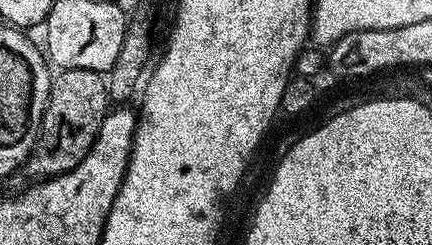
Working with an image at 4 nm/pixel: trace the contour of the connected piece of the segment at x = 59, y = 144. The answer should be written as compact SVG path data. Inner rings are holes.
M76 68L56 71L39 123L39 137L36 138L33 150L27 155L22 166L22 175L46 178L73 170L73 166L77 166L77 162L81 162L85 154L89 154L108 111L107 80L100 73Z

